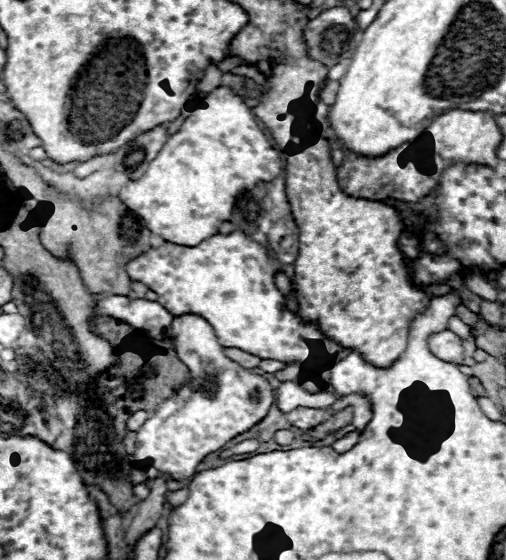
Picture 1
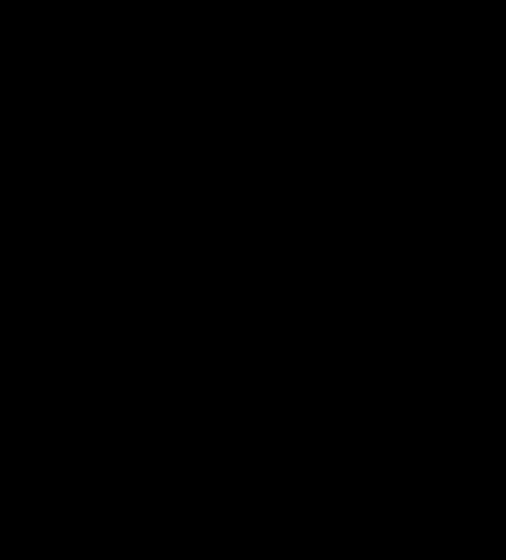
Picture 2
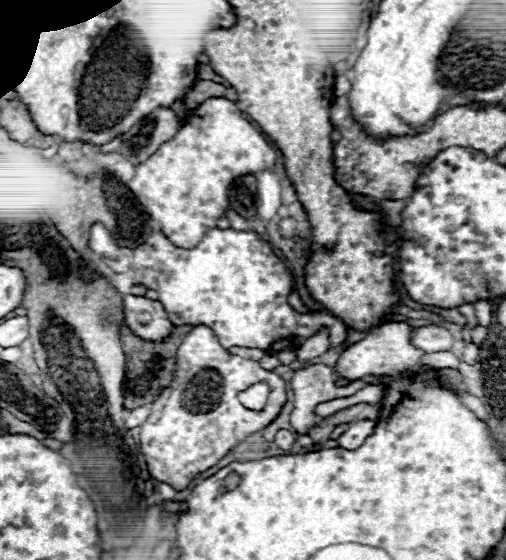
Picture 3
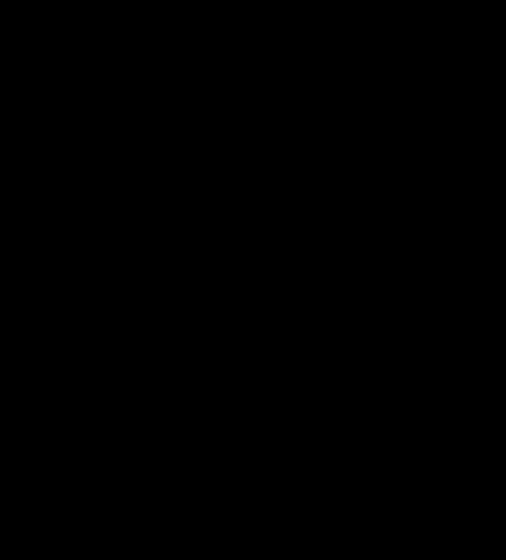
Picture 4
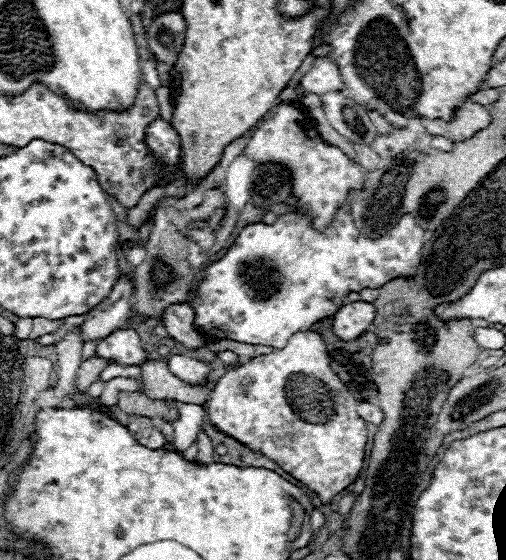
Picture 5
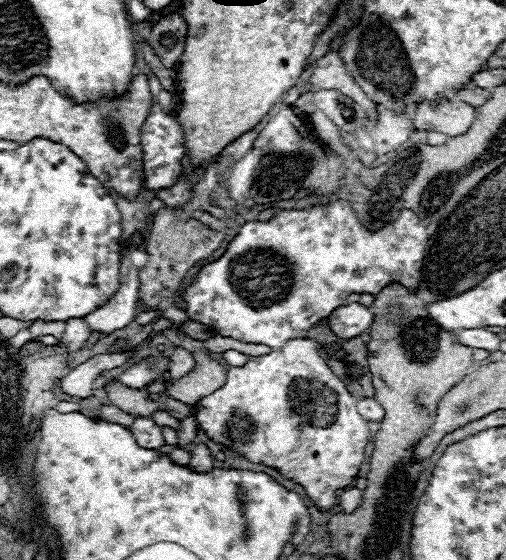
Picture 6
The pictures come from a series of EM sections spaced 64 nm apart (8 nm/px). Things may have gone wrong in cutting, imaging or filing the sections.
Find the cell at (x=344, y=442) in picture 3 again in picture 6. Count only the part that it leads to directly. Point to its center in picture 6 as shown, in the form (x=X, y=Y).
(x=147, y=434)

